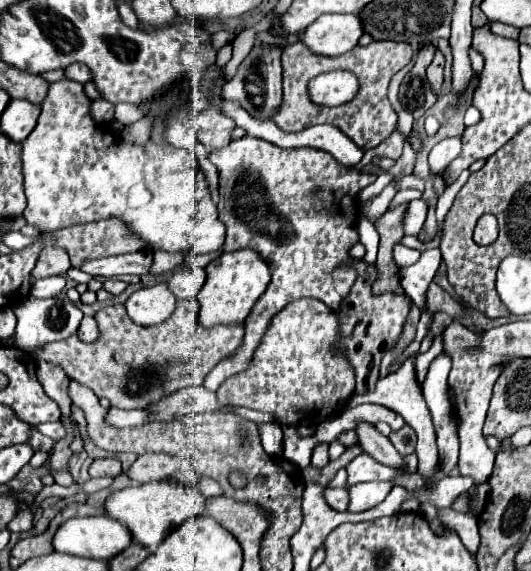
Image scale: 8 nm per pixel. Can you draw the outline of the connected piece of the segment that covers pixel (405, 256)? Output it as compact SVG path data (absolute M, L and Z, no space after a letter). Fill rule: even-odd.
M398 242L393 249L395 263L400 268L408 267L416 263L421 255L418 250L410 249Z

